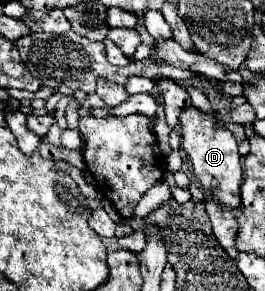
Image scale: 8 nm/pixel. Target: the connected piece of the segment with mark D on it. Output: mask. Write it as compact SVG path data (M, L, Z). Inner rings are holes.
M194 107L180 113L180 133L182 133L182 147L188 153L194 175L202 183L206 195L210 199L216 199L218 205L224 205L226 209L240 209L240 185L242 185L242 165L238 155L238 143L234 135L224 129L224 121L218 115L204 115L196 111Z

